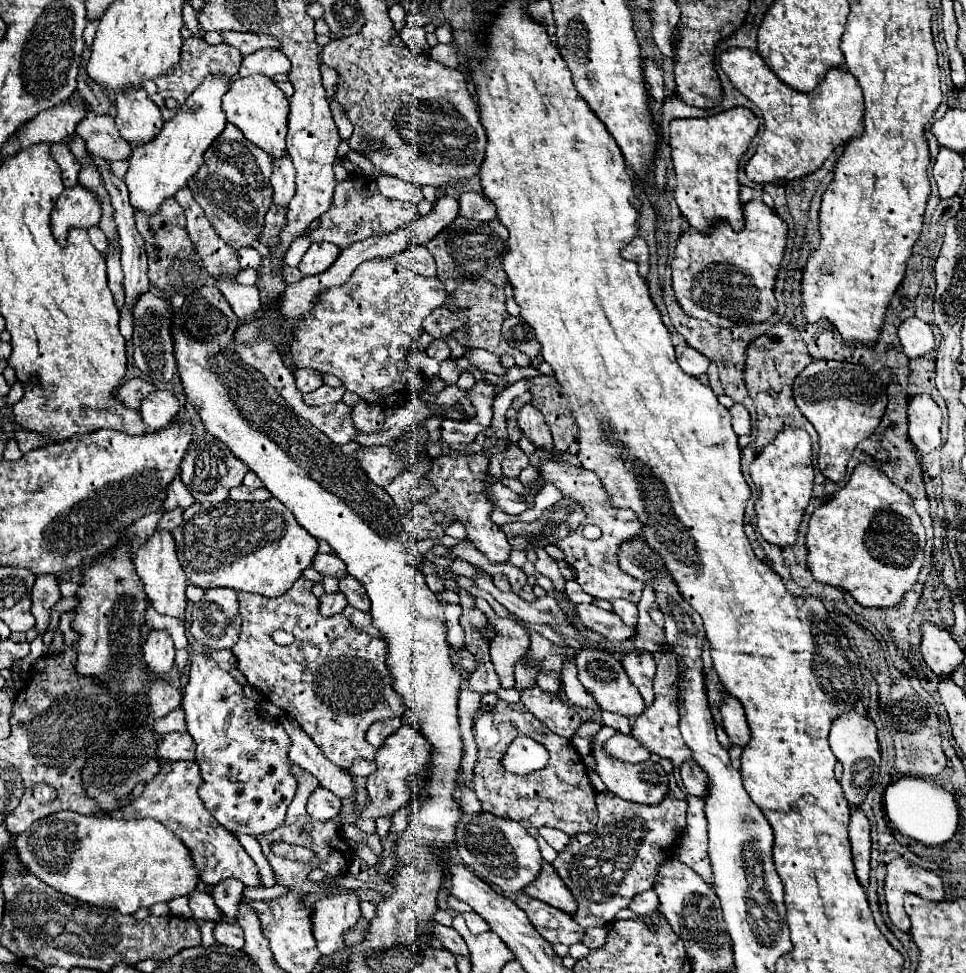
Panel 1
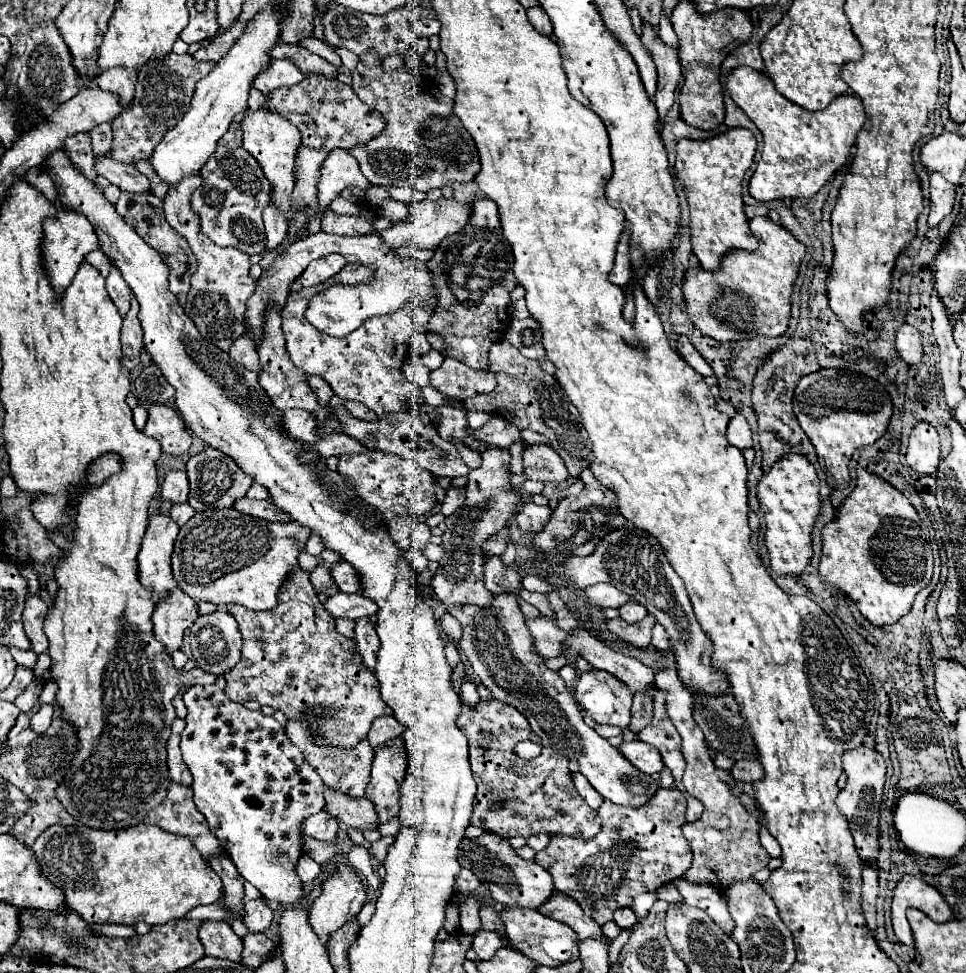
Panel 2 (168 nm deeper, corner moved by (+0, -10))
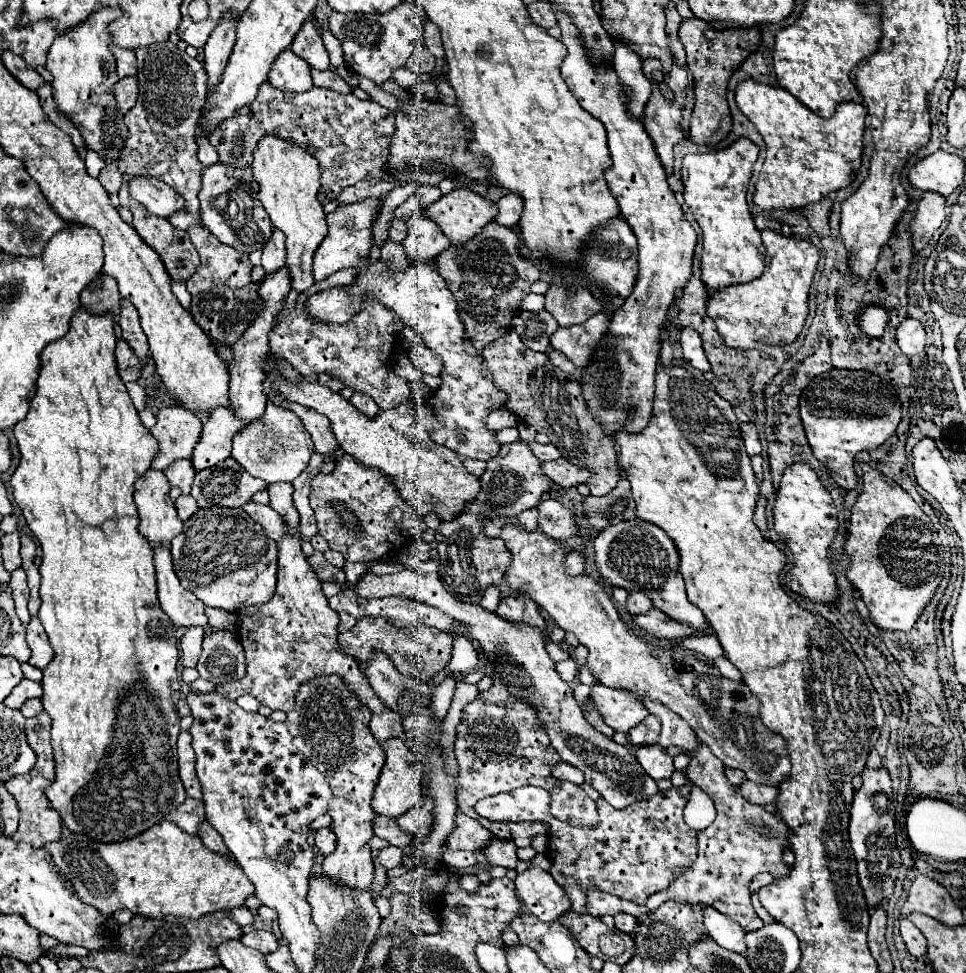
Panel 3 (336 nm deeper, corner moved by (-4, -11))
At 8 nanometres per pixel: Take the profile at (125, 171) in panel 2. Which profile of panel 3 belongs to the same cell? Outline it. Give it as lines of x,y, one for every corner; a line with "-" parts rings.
133,177
129,179
129,191
153,215
159,215
163,219
171,217
177,211
185,211
185,199
163,181
151,177

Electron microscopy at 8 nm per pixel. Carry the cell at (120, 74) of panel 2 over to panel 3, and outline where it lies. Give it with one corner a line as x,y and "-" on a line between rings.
111,43
111,51
117,59
117,75
119,77
127,77
127,75
137,75
137,57
135,51
131,49
121,49
115,43

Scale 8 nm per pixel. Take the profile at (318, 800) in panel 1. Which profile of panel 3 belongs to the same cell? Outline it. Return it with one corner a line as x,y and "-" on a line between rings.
319,829
315,831
315,847
321,855
329,855
335,849
335,837
331,829

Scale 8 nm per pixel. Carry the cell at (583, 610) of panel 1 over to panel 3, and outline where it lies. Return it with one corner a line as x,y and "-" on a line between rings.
655,607
643,615
633,617
633,623
653,637
667,637
667,639
675,639
675,641
691,637
691,635
701,635
697,629
689,627
687,623
679,623
679,621
671,619
669,615
665,615
663,611
659,611

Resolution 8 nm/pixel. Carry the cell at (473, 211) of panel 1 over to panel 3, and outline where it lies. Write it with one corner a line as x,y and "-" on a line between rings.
509,193
497,201
497,209
499,209
499,215
495,217
495,223
505,225
505,227
513,227
521,219
523,199
517,193

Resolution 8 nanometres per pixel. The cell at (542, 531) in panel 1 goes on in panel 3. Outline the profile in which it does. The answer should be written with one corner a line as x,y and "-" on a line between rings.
619,479
619,485
605,497
587,497
583,501
583,509
593,531
603,531
609,525
633,519
635,505
629,481

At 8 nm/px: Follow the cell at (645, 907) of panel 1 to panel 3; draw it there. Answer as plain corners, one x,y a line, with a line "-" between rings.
619,913
613,917
615,919
615,927
619,931
625,931
625,933
633,933
633,929
637,929
637,919
627,915
627,913

